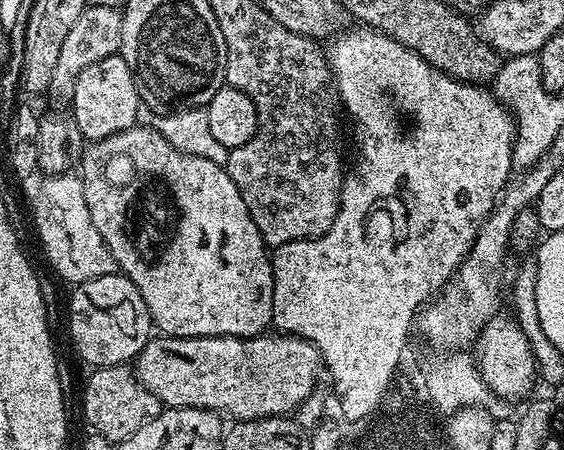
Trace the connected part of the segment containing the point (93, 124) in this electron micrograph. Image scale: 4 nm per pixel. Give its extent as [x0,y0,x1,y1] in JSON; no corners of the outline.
[71,55,142,142]

